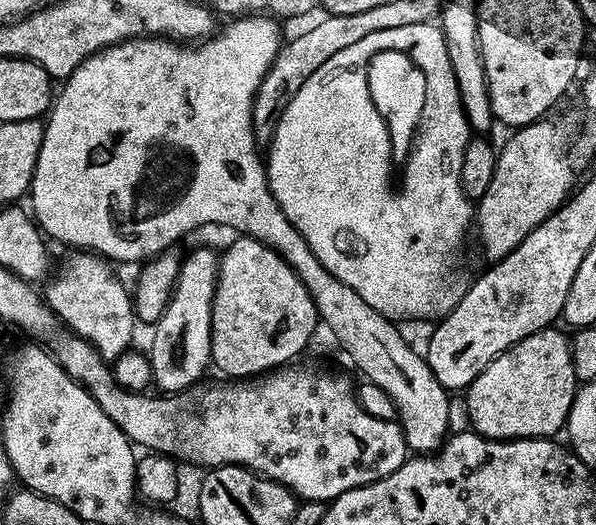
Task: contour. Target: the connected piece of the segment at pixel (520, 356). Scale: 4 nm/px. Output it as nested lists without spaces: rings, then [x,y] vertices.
[[[548,327],[537,331],[533,335],[529,335],[525,339],[521,339],[512,349],[506,349],[501,355],[497,355],[497,359],[493,359],[493,363],[489,363],[489,367],[485,367],[485,371],[481,371],[481,375],[477,375],[477,379],[473,379],[473,383],[468,385],[465,390],[467,396],[467,417],[471,420],[470,428],[474,432],[480,433],[483,437],[488,437],[490,441],[518,441],[520,437],[541,437],[551,439],[556,436],[555,432],[562,430],[567,423],[567,416],[571,410],[571,404],[577,392],[577,382],[575,379],[575,359],[571,355],[571,341],[556,327]]]

